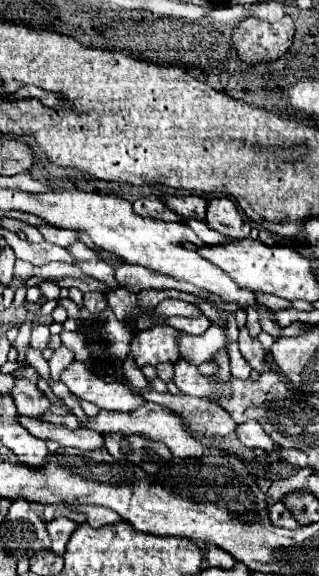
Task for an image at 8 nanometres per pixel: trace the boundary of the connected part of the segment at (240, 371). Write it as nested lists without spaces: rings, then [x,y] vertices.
[[[227,341],[227,349],[229,349],[229,357],[231,357],[231,375],[235,379],[247,379],[249,373],[251,373],[251,367],[243,359],[243,355],[239,353],[237,341]]]

